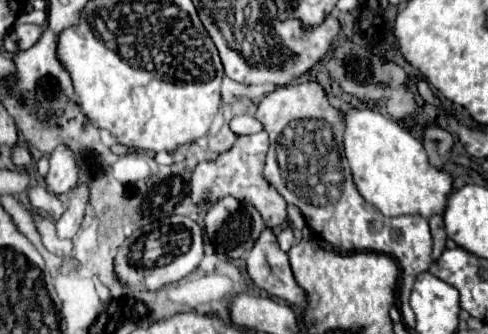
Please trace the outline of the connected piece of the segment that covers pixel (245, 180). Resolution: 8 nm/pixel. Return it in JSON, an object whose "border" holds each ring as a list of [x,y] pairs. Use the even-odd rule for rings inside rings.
{"border":[[[257,132],[257,134],[249,134],[249,136],[239,136],[235,140],[235,144],[227,152],[219,154],[215,160],[199,162],[191,174],[193,204],[203,204],[203,206],[211,208],[219,200],[233,196],[239,202],[247,202],[249,206],[257,208],[257,212],[263,216],[267,228],[273,228],[273,230],[279,228],[287,220],[287,202],[275,190],[275,186],[271,186],[263,176],[267,148],[269,148],[267,132]]]}

